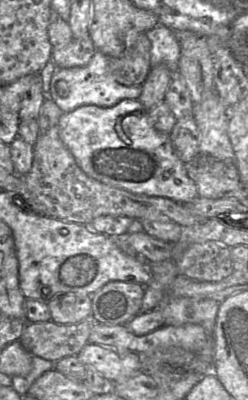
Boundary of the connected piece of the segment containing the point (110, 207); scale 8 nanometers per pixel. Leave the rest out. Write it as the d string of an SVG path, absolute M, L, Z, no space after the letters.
M49 96L44 97L37 119L39 133L34 145L33 163L30 171L22 176L41 214L83 225L89 225L92 220L103 215L120 215L137 220L170 219L181 227L209 219L193 214L185 205L171 199L131 193L88 176L60 138L59 121L62 114L63 111Z

